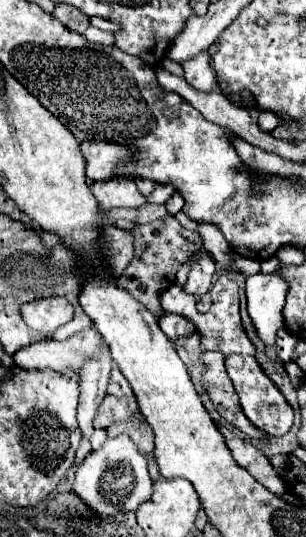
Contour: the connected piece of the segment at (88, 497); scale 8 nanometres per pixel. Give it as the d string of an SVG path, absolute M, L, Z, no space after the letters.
M120 434L118 438L110 438L104 446L86 456L76 472L76 480L72 484L72 492L92 508L96 516L116 516L130 510L136 510L144 500L152 496L152 480L148 476L146 458L138 454L134 442Z

